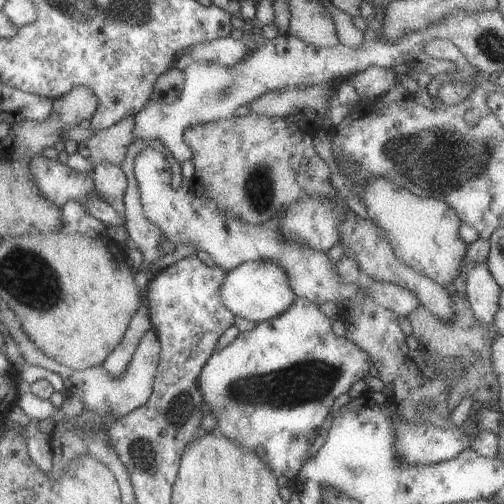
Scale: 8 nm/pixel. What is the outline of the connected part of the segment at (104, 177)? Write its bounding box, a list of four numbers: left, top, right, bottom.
[91,162,127,216]

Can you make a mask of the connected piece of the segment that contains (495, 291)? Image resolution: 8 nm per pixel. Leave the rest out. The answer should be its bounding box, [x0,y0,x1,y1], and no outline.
[464,262,499,325]

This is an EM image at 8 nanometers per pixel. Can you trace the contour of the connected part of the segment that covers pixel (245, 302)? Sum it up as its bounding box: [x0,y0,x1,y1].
[219,261,296,322]

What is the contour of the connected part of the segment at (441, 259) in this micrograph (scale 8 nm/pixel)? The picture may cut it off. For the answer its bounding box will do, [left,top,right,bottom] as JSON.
[359,177,467,288]

